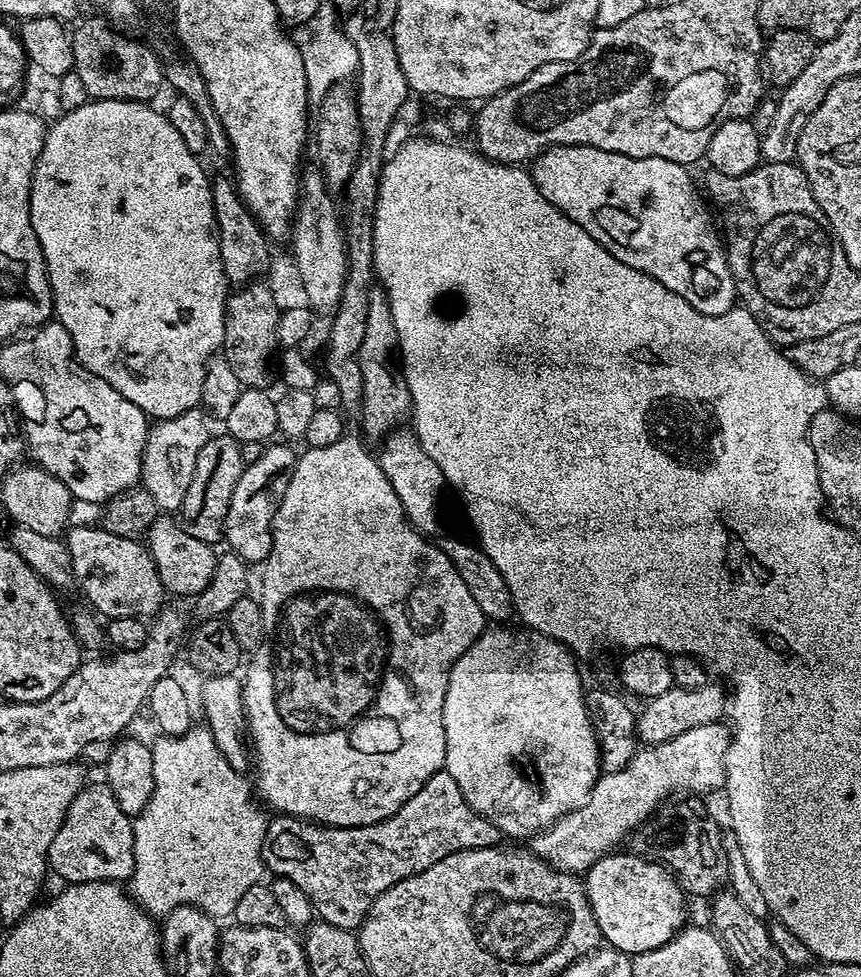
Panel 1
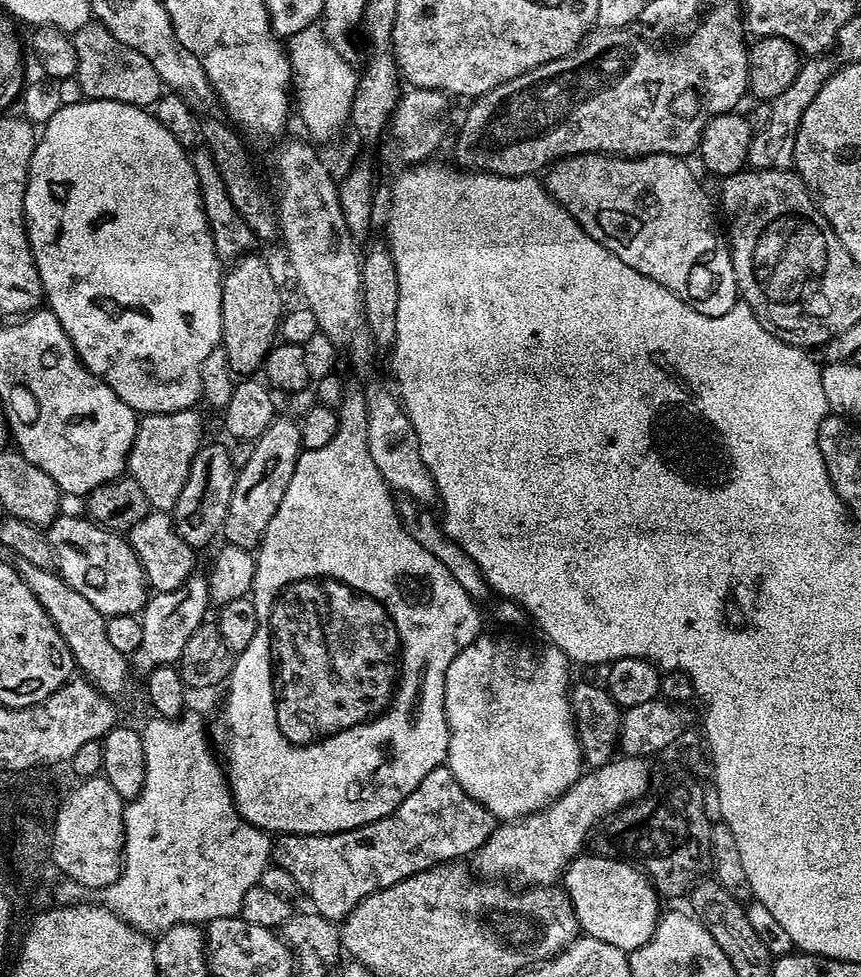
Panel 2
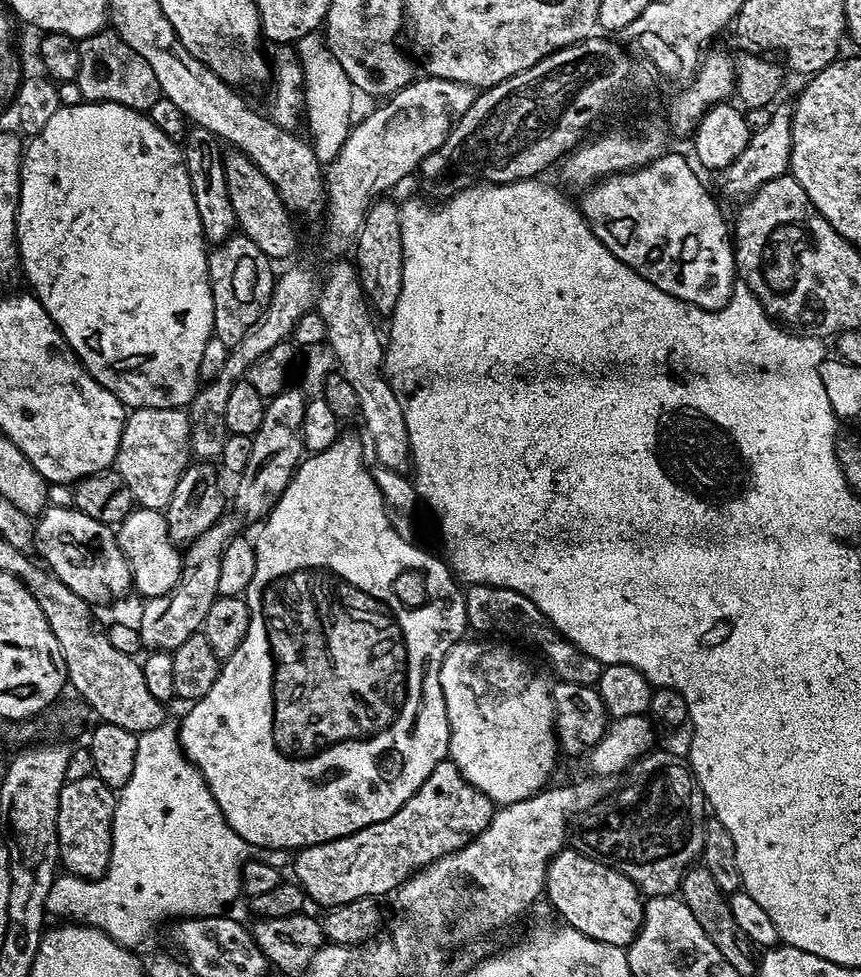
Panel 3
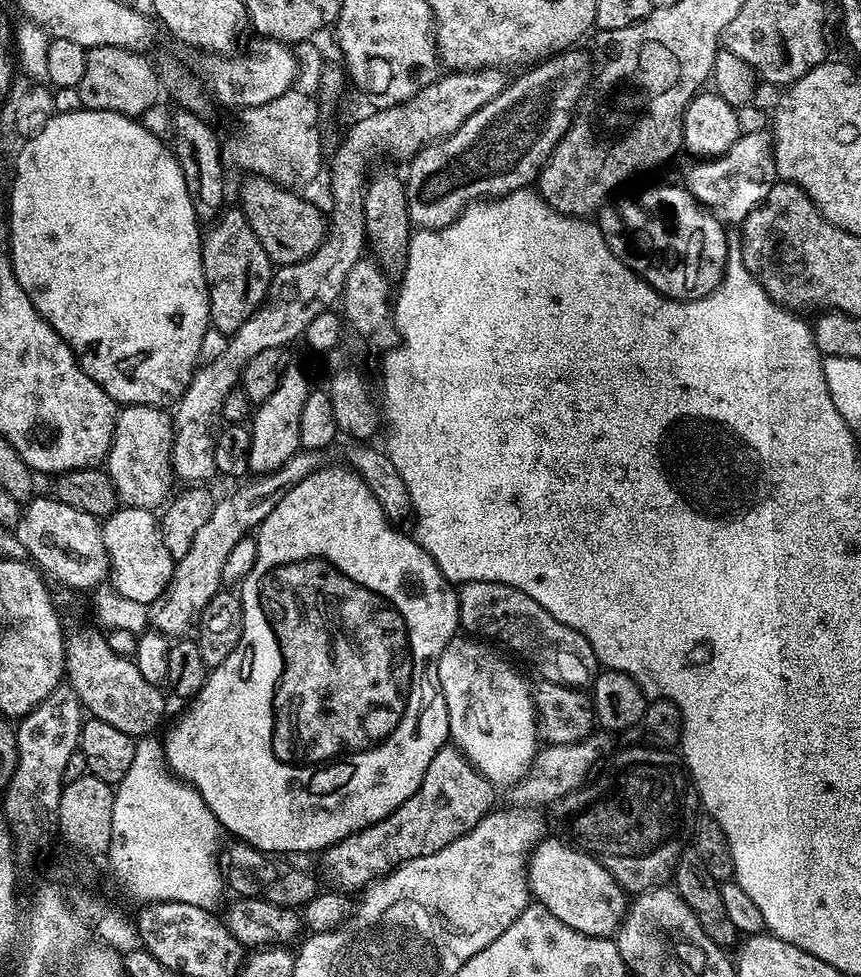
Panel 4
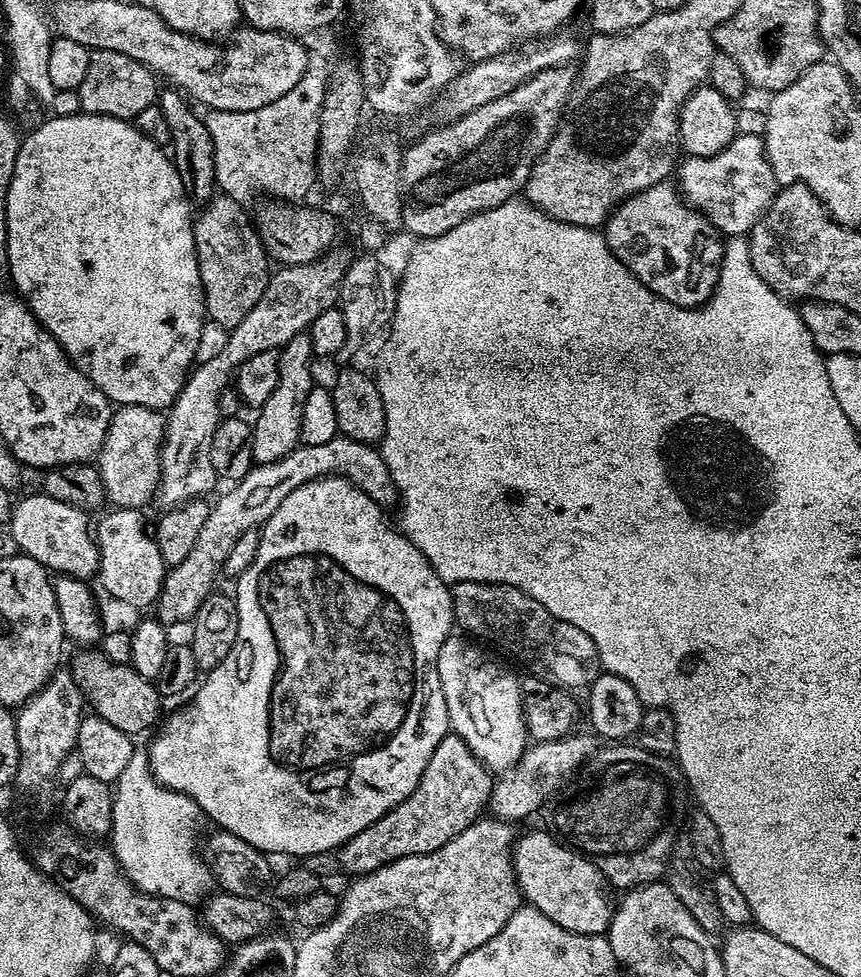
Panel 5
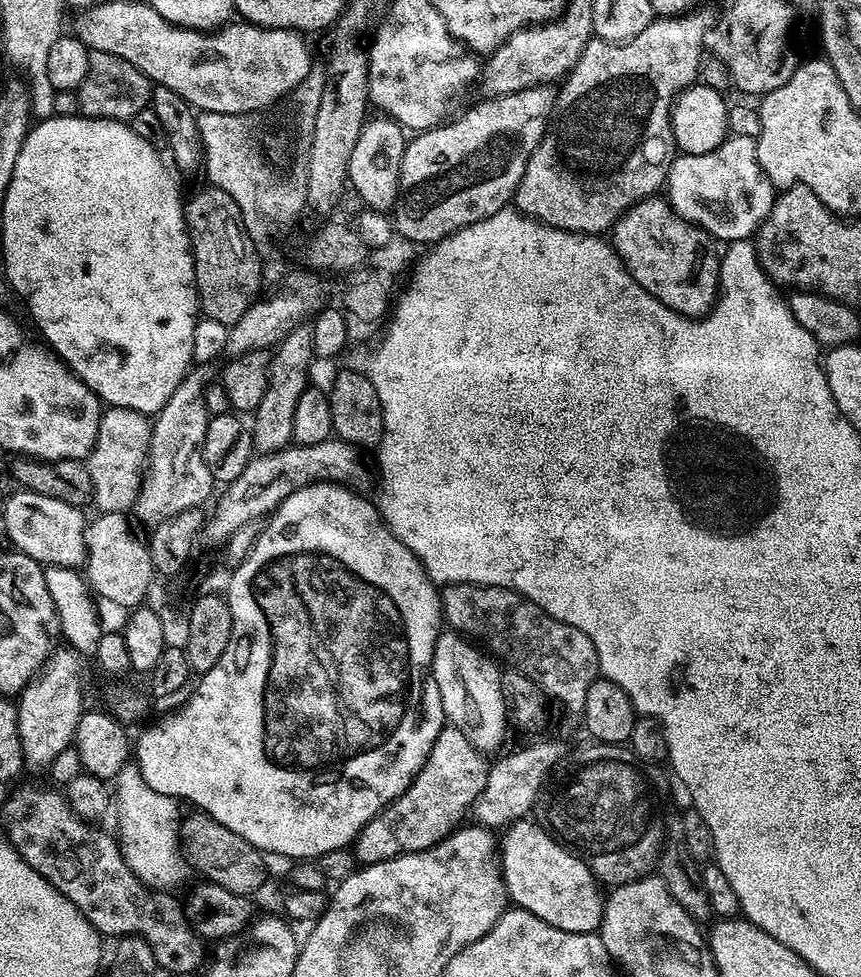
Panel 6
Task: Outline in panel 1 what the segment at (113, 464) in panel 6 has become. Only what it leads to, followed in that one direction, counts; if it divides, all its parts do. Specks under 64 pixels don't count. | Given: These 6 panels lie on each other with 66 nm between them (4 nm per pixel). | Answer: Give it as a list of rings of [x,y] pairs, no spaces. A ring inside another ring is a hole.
[[[197,406],[169,420],[157,420],[148,429],[148,437],[142,450],[140,484],[148,491],[150,498],[154,498],[161,513],[179,513],[186,498],[186,490],[190,490],[190,482],[194,478],[198,454],[202,446],[206,446],[210,435],[207,419],[209,417],[205,409]]]

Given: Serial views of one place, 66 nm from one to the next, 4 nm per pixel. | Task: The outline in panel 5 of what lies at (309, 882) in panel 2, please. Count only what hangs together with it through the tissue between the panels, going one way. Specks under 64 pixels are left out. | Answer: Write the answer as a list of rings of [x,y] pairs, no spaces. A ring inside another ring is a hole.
[[[444,736],[430,762],[426,762],[426,770],[410,798],[340,845],[338,855],[341,866],[353,872],[353,877],[359,878],[398,858],[430,854],[446,846],[446,842],[458,838],[462,830],[481,819],[492,796],[493,783],[493,773],[484,767],[460,736]]]

